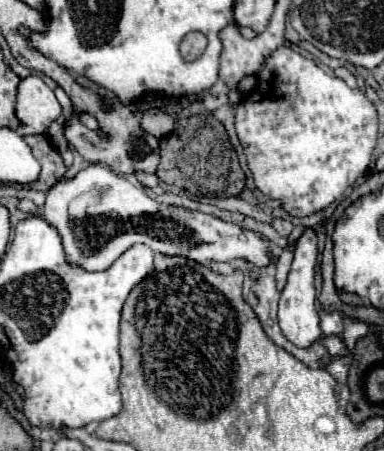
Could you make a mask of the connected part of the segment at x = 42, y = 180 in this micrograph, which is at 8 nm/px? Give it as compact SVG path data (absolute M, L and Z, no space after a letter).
M25 135L25 141L29 141L29 147L41 163L41 177L35 181L35 191L49 191L67 171L63 159L47 135Z

